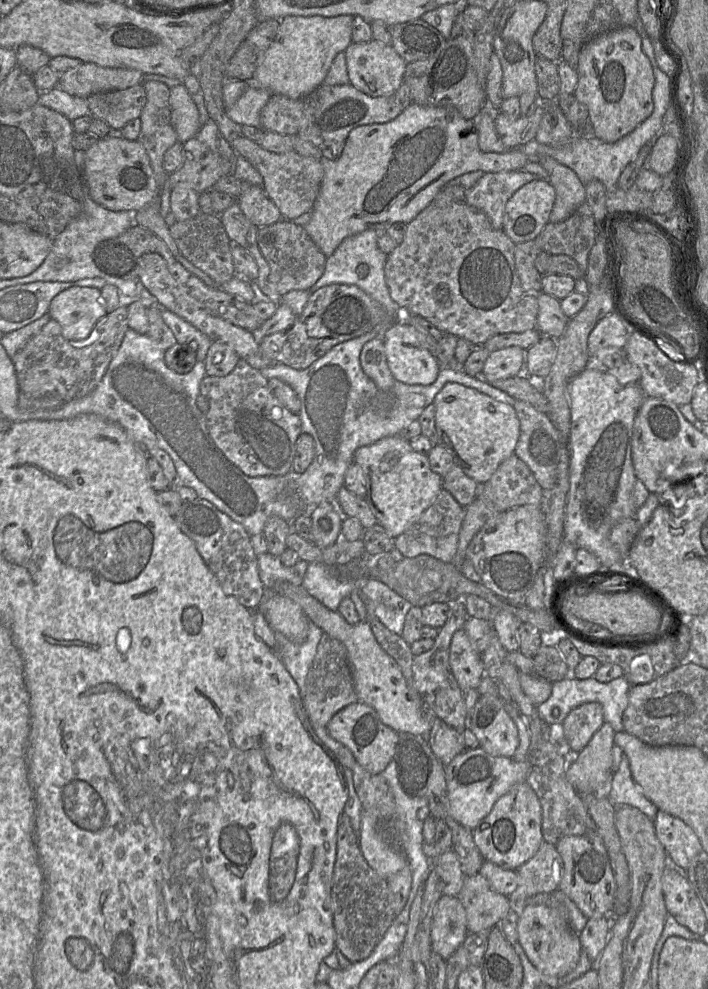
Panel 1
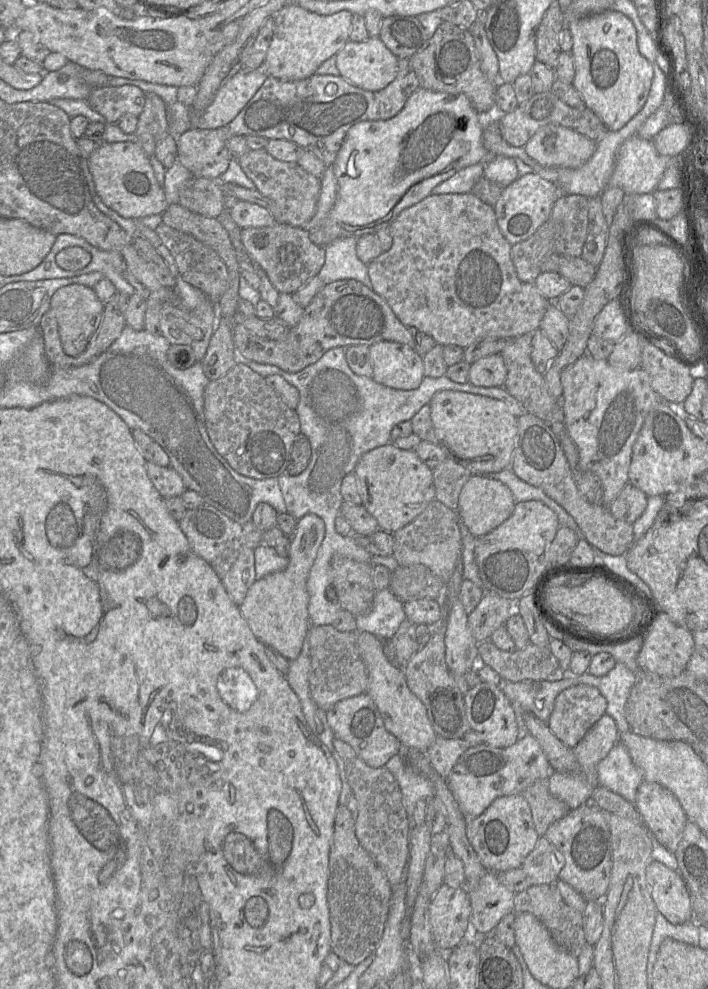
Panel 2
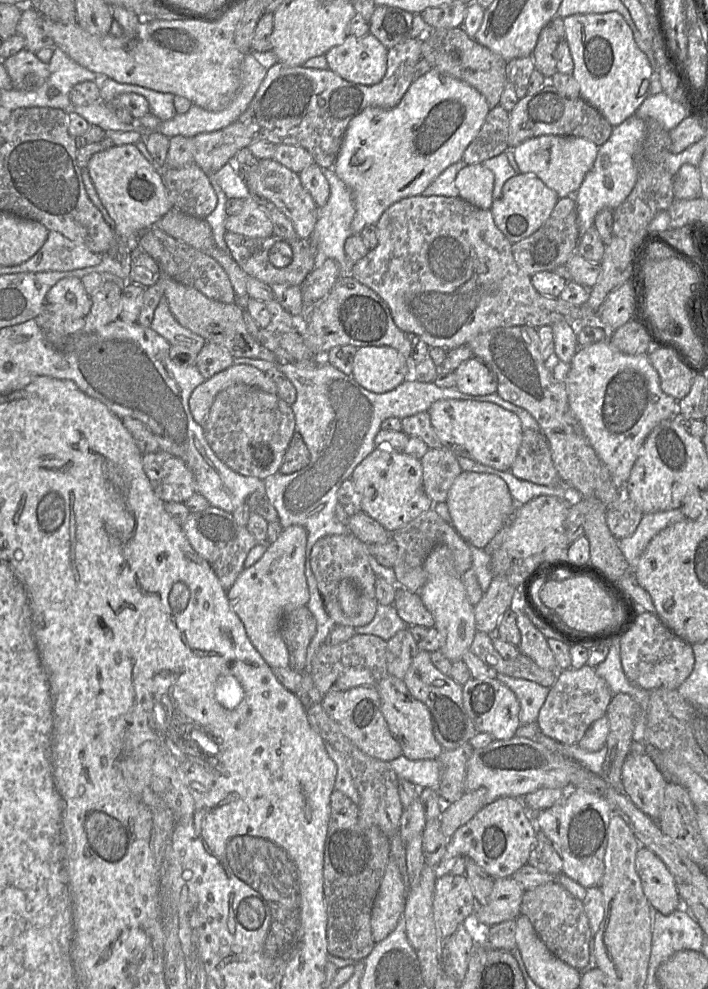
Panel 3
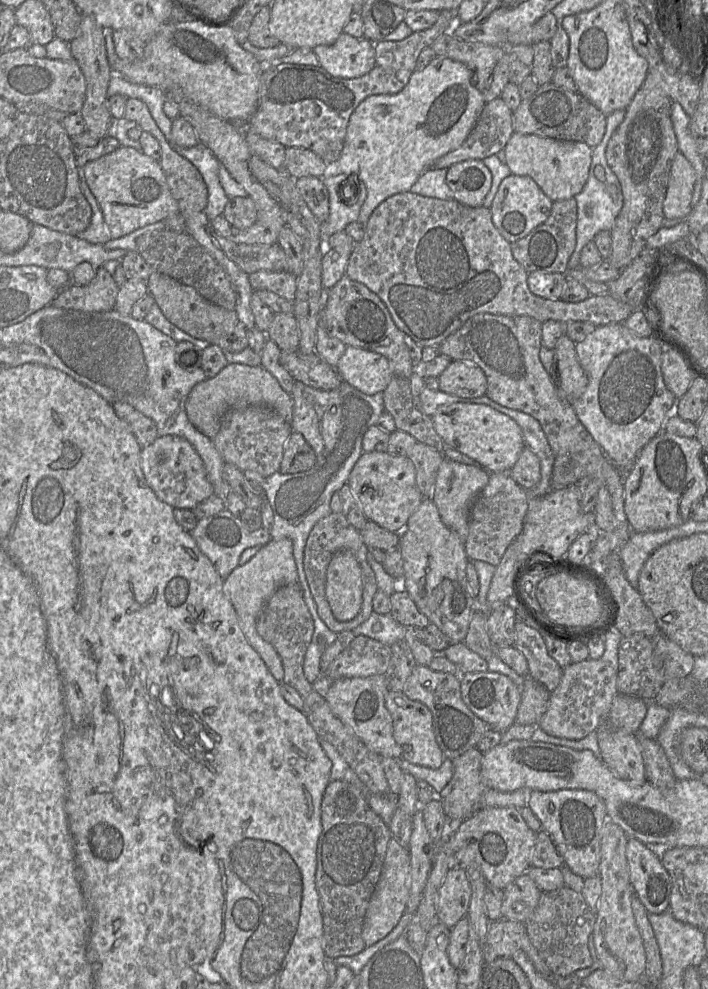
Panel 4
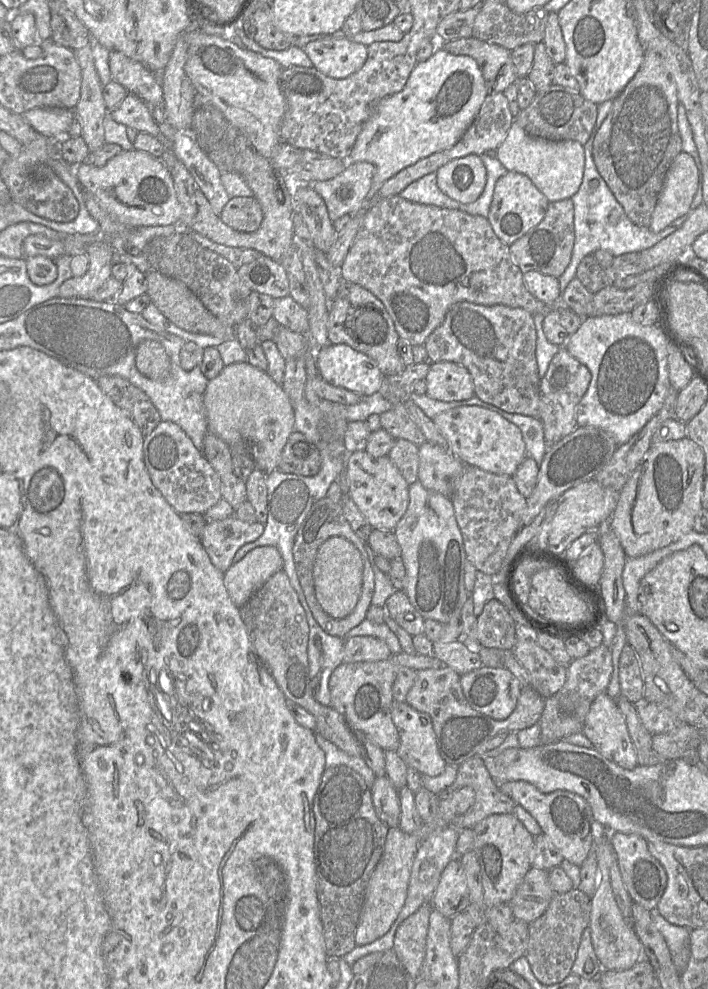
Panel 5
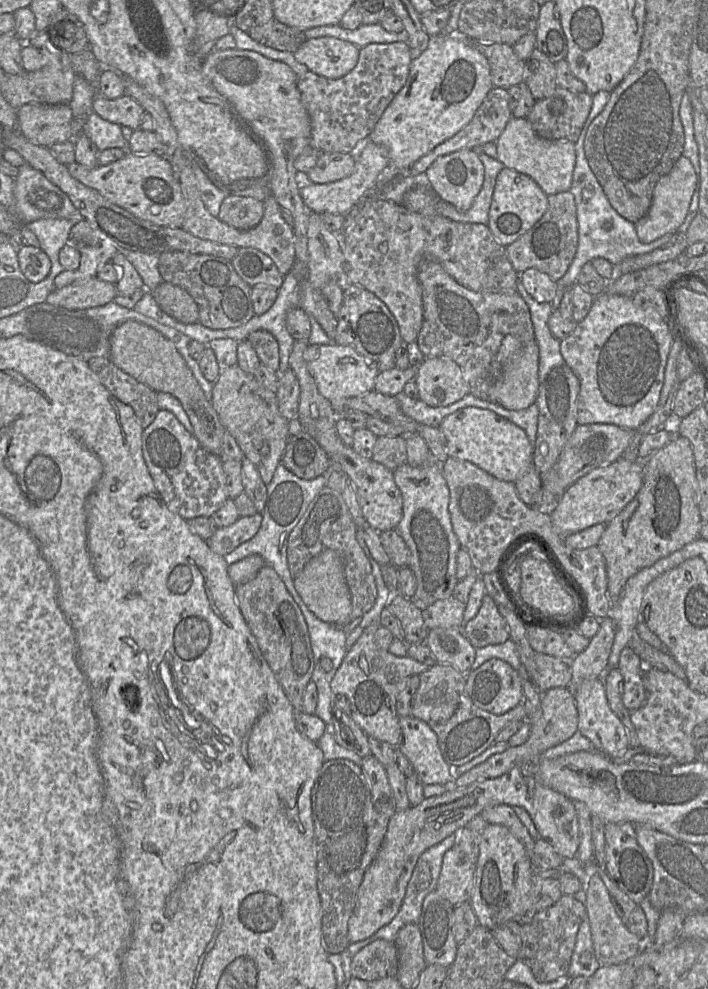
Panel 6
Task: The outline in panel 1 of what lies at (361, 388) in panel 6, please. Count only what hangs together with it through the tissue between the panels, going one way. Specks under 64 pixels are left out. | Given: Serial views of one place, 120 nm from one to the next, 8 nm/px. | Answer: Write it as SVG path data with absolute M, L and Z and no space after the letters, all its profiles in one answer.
M393 323L383 334L388 367L398 382L432 384L440 371L436 356L421 344L421 333L410 323Z

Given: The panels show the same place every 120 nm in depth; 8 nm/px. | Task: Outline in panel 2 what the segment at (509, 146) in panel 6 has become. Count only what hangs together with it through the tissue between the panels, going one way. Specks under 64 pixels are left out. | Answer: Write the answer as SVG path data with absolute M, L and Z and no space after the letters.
M547 125L529 139L524 149L542 166L577 169L593 155L596 142L571 128Z

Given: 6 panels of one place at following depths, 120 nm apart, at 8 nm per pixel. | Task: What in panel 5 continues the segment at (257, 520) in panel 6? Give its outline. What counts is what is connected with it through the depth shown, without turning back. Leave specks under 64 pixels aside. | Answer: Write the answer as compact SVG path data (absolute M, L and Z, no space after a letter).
M234 514L225 519L207 522L199 537L212 564L221 572L226 572L233 564L236 552L245 544L258 539L265 525L248 523Z

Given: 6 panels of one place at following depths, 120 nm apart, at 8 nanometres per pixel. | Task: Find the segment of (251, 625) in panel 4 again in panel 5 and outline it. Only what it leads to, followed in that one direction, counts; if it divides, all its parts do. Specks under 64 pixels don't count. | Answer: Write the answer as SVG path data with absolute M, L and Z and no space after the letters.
M256 547L228 568L224 585L234 604L241 607L280 570L283 570L283 558L276 547Z

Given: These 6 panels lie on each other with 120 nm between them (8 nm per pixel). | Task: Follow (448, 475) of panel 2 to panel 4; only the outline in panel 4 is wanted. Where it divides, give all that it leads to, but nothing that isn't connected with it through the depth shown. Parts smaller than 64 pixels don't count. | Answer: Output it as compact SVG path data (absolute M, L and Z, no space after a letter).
M417 441L407 457L414 464L418 490L423 497L432 499L437 471L445 458L443 453Z

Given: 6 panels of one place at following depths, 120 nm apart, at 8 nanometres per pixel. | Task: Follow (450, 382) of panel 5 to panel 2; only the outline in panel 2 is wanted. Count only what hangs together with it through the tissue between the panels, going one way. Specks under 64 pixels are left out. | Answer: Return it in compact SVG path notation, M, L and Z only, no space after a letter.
M500 354L489 355L470 365L468 382L479 387L502 387L507 369Z

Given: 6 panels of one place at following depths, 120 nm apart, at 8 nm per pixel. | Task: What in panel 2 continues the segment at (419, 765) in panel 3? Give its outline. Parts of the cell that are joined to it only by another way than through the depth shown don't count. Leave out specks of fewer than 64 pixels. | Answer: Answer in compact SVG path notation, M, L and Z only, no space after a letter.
M400 754L391 757L384 767L392 773L399 784L411 830L416 826L413 820L416 803L419 800L434 798L433 785L426 777L409 768Z

